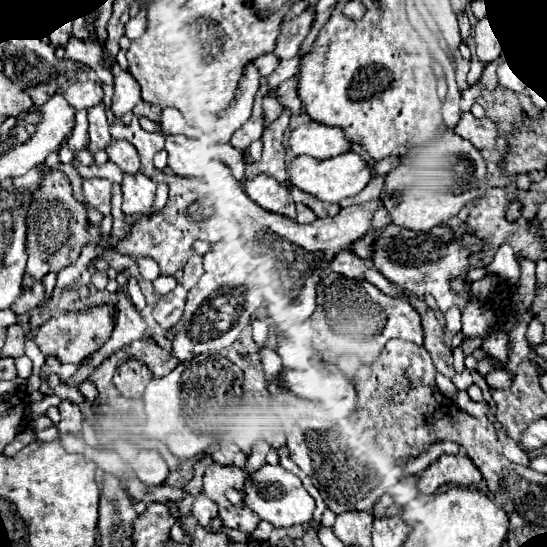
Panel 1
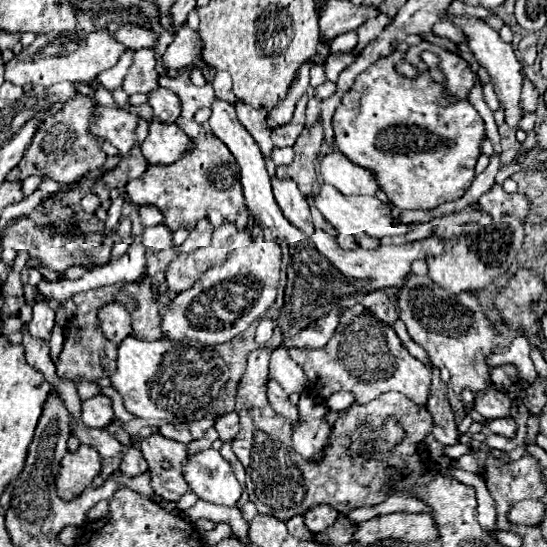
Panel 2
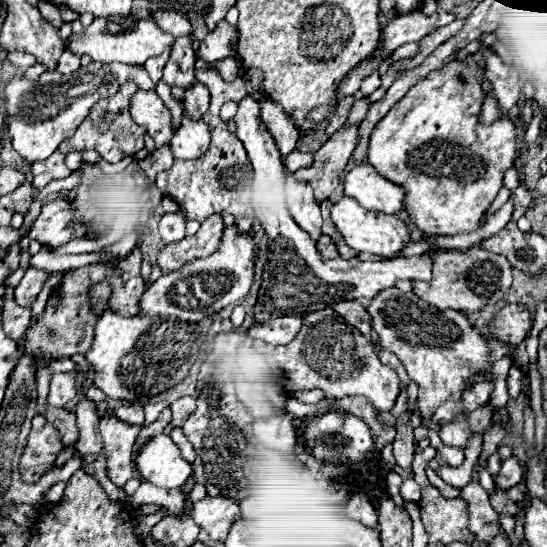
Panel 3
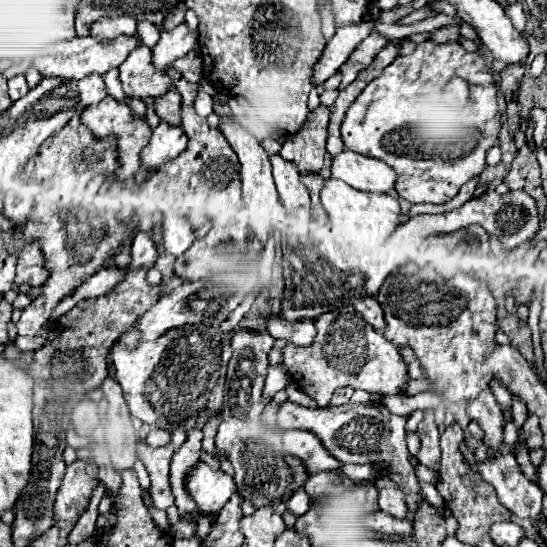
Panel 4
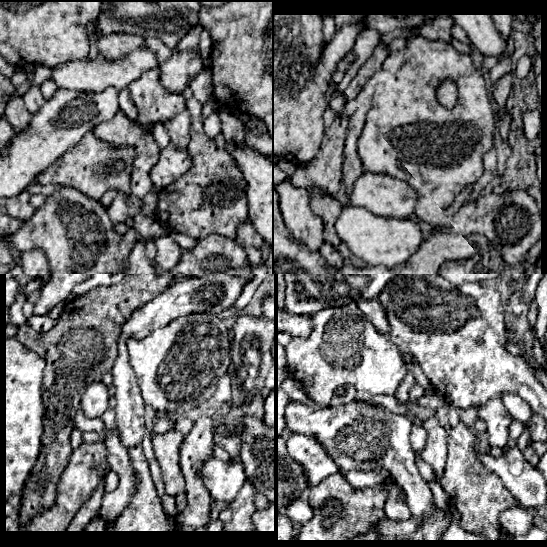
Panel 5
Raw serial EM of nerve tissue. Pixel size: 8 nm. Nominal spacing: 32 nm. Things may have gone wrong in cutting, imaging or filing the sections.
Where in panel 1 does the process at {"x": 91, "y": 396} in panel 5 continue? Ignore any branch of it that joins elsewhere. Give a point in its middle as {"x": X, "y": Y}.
{"x": 151, "y": 468}

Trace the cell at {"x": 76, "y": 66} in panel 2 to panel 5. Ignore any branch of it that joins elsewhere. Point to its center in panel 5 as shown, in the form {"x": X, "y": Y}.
{"x": 79, "y": 75}

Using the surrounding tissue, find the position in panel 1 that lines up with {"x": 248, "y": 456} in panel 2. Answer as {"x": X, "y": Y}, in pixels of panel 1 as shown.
{"x": 307, "y": 461}

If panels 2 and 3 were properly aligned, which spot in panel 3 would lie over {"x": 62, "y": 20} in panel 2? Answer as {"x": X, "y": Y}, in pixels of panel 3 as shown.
{"x": 121, "y": 2}

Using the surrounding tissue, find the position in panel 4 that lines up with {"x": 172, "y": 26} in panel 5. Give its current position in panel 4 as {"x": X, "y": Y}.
{"x": 160, "y": 7}

